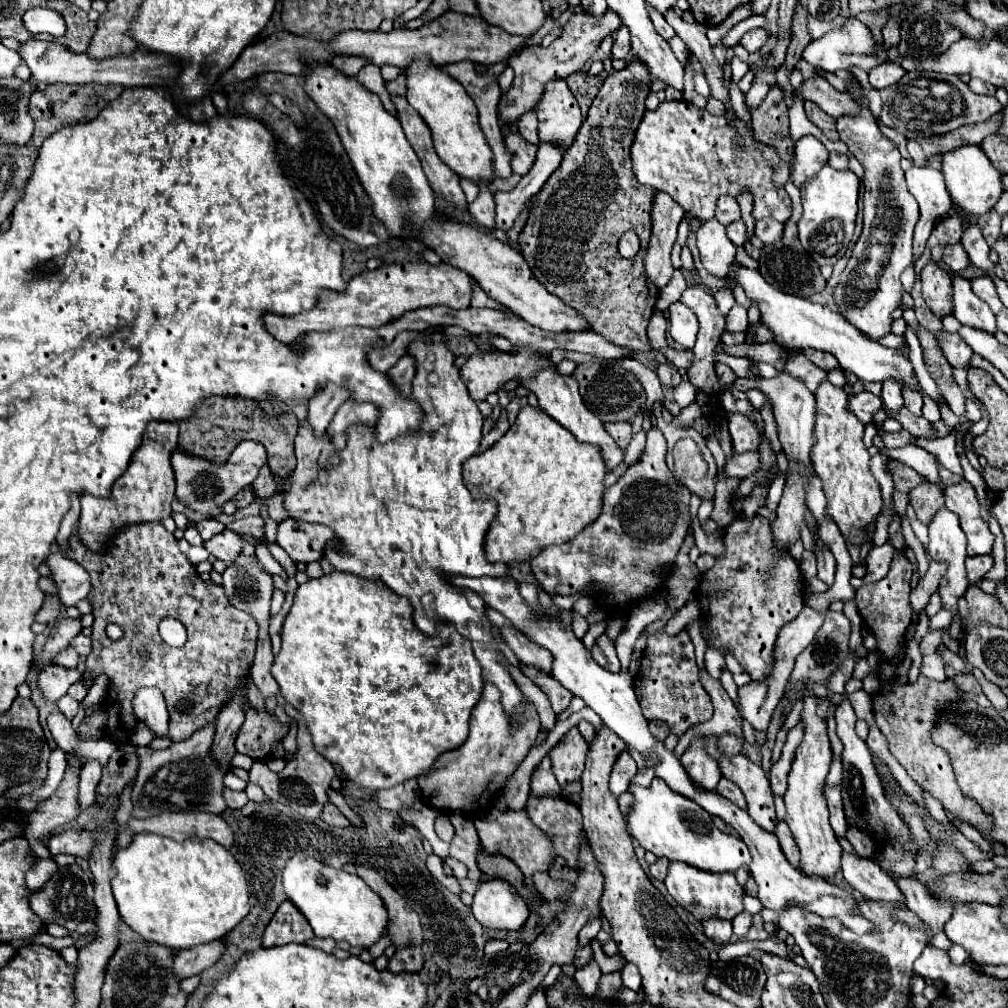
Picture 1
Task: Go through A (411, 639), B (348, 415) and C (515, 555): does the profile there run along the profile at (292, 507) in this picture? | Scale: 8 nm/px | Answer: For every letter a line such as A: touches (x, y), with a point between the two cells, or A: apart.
A: touches (396, 594)
B: touches (347, 436)
C: touches (492, 519)

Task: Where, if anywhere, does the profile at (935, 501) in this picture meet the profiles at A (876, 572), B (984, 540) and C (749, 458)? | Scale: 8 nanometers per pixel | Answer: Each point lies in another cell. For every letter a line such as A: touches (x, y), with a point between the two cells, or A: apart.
A: apart
B: touches (944, 496)
C: apart

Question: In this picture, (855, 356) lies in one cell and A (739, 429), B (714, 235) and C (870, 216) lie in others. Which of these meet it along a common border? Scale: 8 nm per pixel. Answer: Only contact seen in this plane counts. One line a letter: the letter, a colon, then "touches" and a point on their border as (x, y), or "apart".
A: apart
B: touches (728, 267)
C: touches (855, 326)

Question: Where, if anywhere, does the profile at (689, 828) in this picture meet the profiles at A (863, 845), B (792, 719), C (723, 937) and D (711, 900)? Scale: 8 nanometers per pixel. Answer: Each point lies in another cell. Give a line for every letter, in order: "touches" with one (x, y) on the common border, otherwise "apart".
A: apart
B: apart
C: apart
D: touches (701, 868)

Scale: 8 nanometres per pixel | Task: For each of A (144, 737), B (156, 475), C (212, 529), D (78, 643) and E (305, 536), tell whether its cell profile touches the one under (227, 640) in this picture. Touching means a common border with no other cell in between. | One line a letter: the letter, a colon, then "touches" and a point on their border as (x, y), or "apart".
A: touches (133, 731)
B: touches (112, 539)
C: apart
D: touches (92, 646)
E: apart

